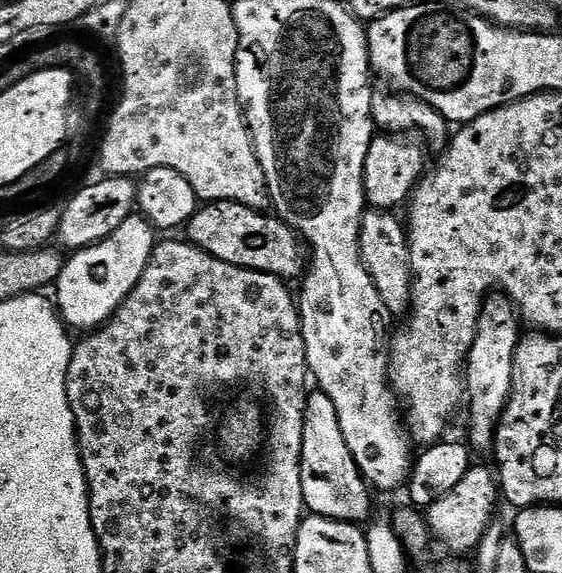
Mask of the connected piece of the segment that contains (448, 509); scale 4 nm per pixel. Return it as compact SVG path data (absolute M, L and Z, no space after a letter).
M470 466L467 474L456 484L451 494L443 494L427 510L427 527L434 541L438 540L449 552L469 552L476 549L477 543L485 537L485 532L494 523L493 511L499 504L499 484L483 468Z

